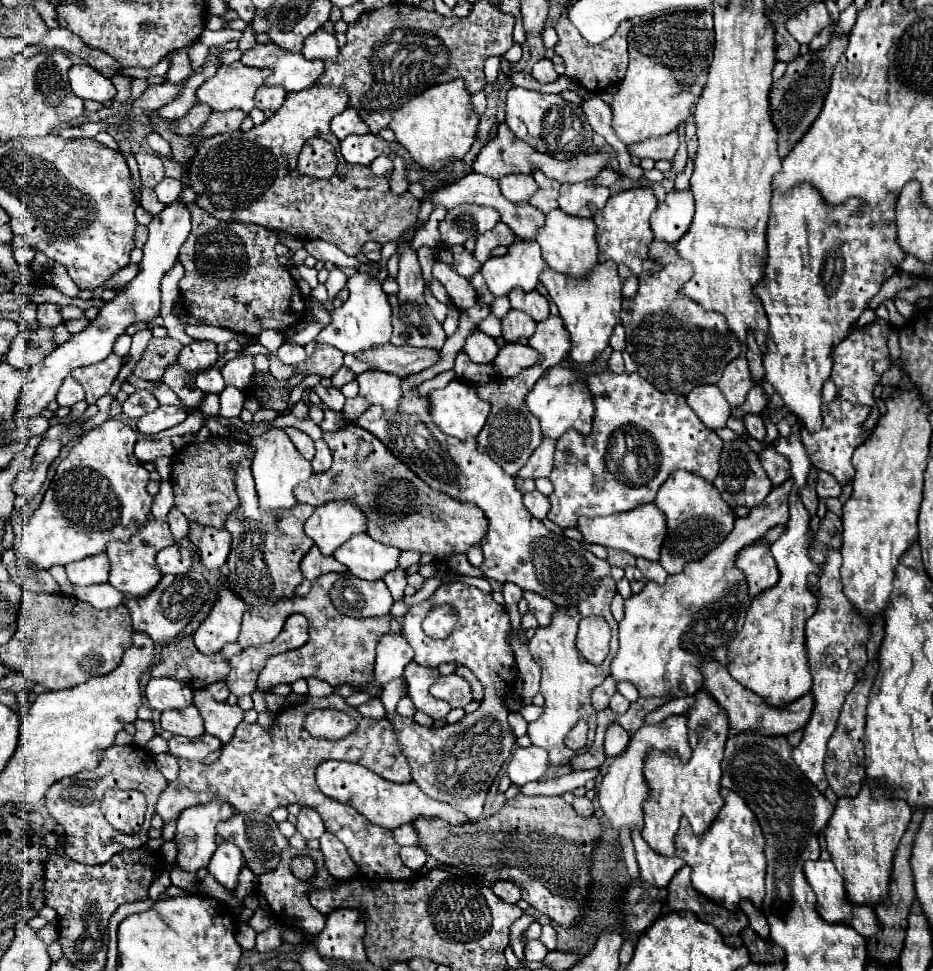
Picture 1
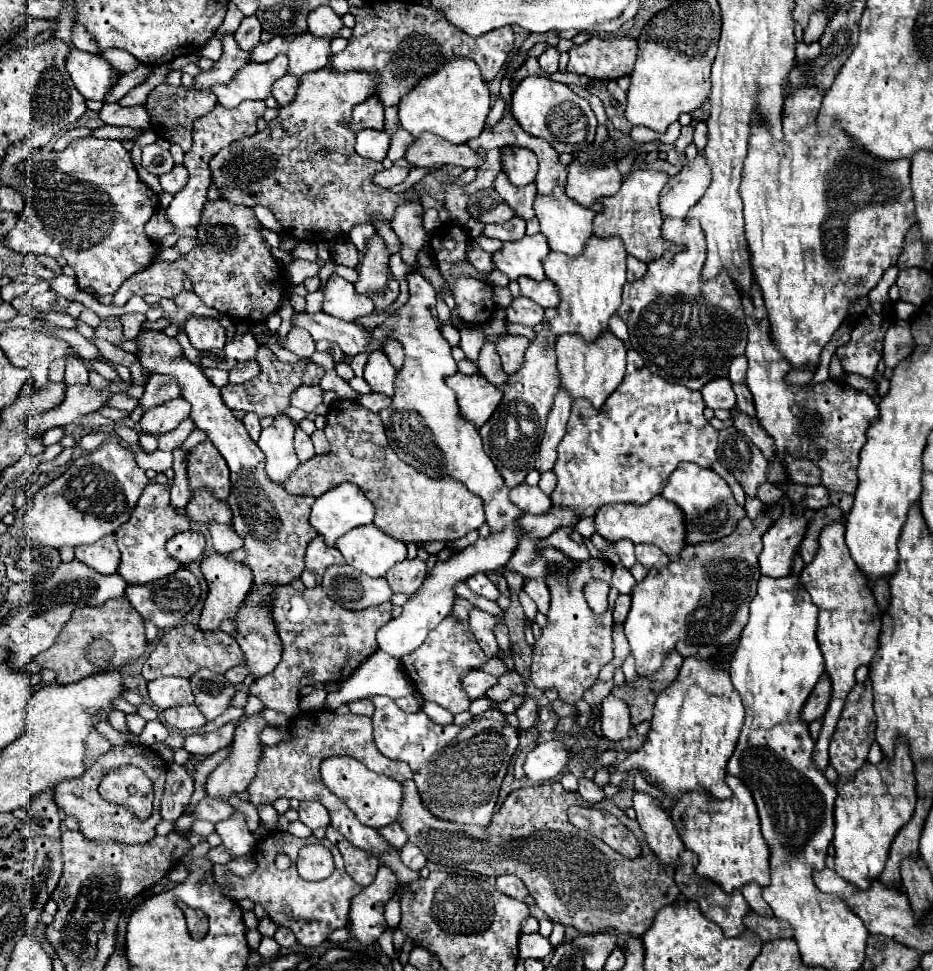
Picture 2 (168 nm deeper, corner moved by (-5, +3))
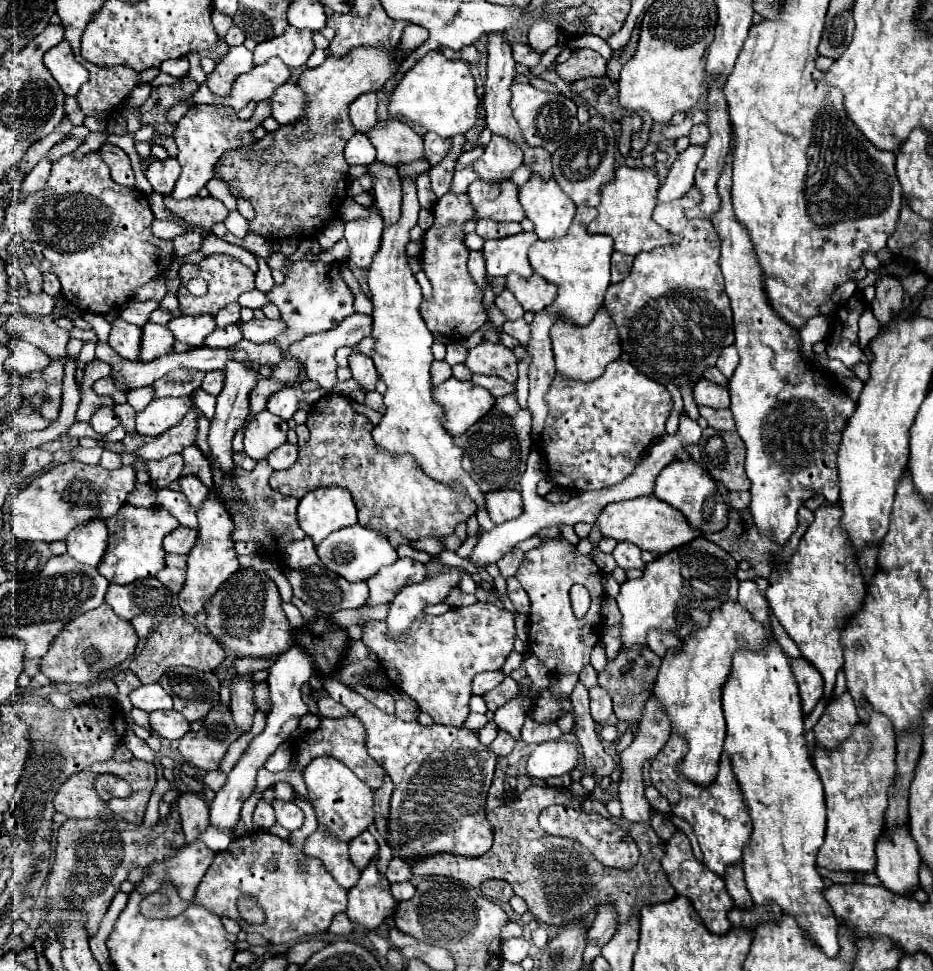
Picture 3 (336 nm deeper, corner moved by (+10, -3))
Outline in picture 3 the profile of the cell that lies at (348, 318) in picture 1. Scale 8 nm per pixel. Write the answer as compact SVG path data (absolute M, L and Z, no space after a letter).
M370 207L370 217L364 221L348 221L344 237L350 247L348 261L360 269L368 269L376 251L380 249L384 225L376 217L376 207Z

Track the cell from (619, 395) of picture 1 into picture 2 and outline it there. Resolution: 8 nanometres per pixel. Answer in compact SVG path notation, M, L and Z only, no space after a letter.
M635 350L627 352L627 371L621 385L611 393L601 409L593 409L591 403L573 403L567 433L557 447L555 475L557 487L551 495L553 505L573 507L581 517L591 517L607 503L647 503L659 495L667 483L667 477L679 467L679 463L691 461L701 467L711 467L717 459L717 429L703 417L705 403L701 391L691 391L683 385L671 385L661 377L651 375L643 365L643 358Z

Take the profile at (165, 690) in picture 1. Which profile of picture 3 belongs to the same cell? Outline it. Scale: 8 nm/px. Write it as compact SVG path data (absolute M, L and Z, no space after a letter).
M160 683L142 685L130 693L132 705L138 709L144 709L148 713L156 709L172 709L172 697L162 689Z

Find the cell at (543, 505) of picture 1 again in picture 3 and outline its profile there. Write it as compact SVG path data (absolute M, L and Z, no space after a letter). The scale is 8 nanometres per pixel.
M500 489L486 493L486 507L494 523L516 519L524 513L522 497L516 489Z

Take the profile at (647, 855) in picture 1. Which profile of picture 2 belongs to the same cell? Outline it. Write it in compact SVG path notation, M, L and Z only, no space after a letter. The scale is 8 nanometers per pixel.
M633 793L633 807L637 811L637 821L647 837L649 847L655 851L661 863L677 865L679 853L685 849L683 841L671 821L671 813L659 807L659 801L647 793Z

